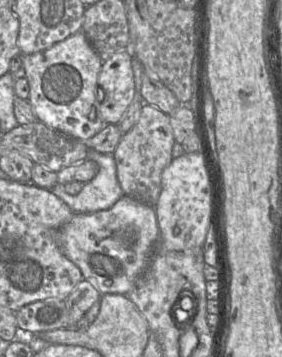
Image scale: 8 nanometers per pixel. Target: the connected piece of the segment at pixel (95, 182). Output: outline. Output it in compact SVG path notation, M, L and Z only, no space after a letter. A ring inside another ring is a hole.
M89 148L89 159L94 160L99 171L89 182L83 185L82 190L77 195L70 195L64 190L64 185L56 184L50 191L65 202L75 213L94 213L97 211L110 209L123 195L120 183L117 178L117 167L113 154L99 153Z

